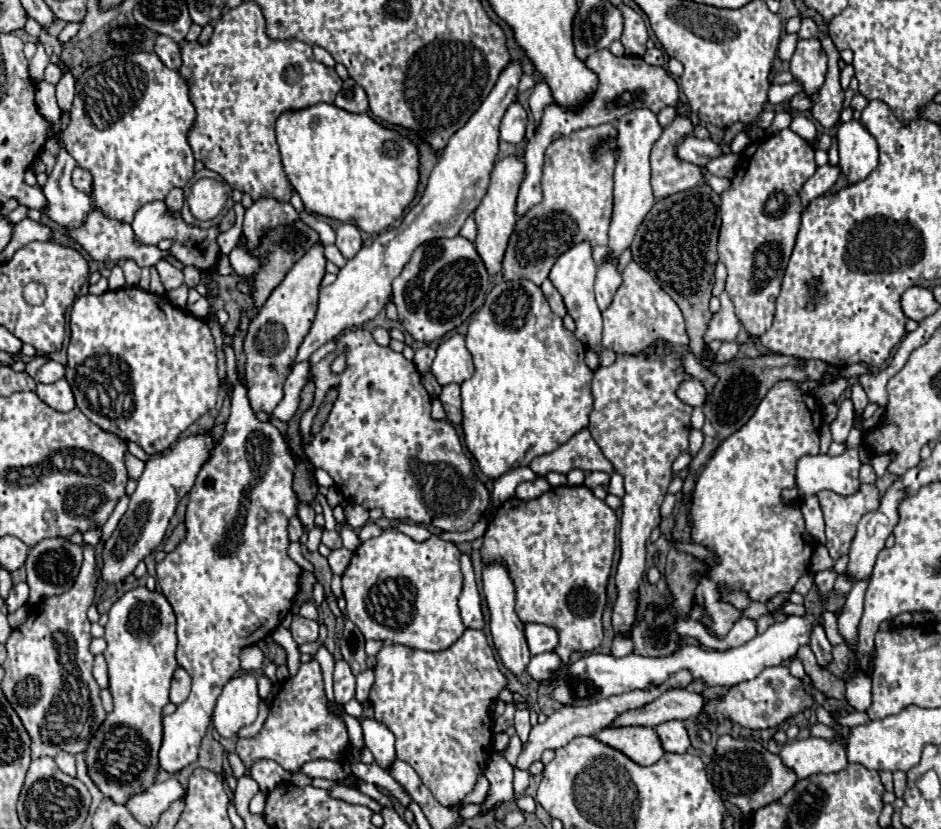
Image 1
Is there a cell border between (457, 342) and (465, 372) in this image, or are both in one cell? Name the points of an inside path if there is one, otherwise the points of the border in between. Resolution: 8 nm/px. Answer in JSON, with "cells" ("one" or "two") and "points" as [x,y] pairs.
{"cells":"one","points":[[447,348]]}

